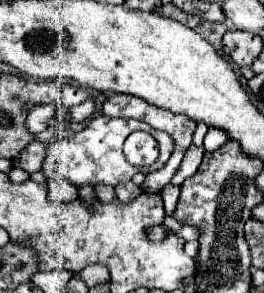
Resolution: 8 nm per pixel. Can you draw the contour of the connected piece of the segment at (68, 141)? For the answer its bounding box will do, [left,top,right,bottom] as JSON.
[43,116,173,188]

